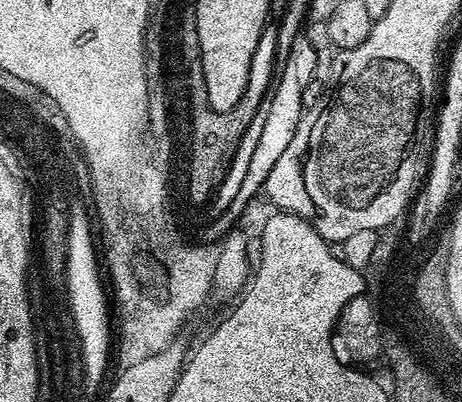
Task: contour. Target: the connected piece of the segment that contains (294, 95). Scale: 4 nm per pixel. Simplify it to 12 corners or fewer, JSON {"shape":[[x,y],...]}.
{"shape":[[307,34],[294,38],[242,187],[217,218],[227,236],[261,195],[306,111],[316,74]]}

